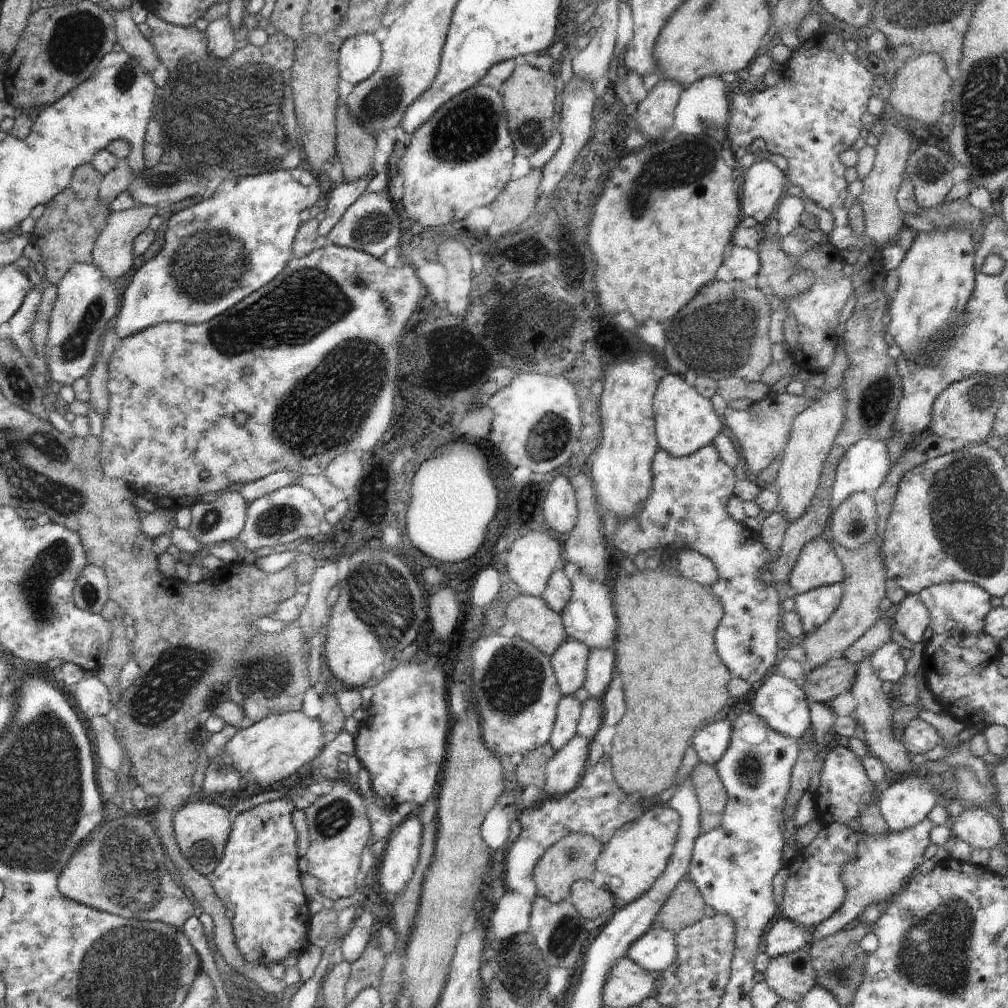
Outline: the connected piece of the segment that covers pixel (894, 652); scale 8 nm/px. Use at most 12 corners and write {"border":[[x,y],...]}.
{"border":[[892,639],[871,654],[883,682],[898,682],[907,662]]}

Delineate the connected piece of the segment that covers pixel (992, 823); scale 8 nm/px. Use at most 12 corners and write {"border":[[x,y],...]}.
{"border":[[979,806],[966,807],[952,835],[974,849],[1007,846],[1003,826]]}

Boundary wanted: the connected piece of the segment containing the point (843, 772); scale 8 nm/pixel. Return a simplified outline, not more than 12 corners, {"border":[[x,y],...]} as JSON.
{"border":[[830,745],[814,820],[848,825],[874,794],[860,758]]}

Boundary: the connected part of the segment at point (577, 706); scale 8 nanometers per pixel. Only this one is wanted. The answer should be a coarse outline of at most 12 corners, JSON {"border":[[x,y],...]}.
{"border":[[562,695],[549,738],[555,751],[577,733],[582,703]]}

